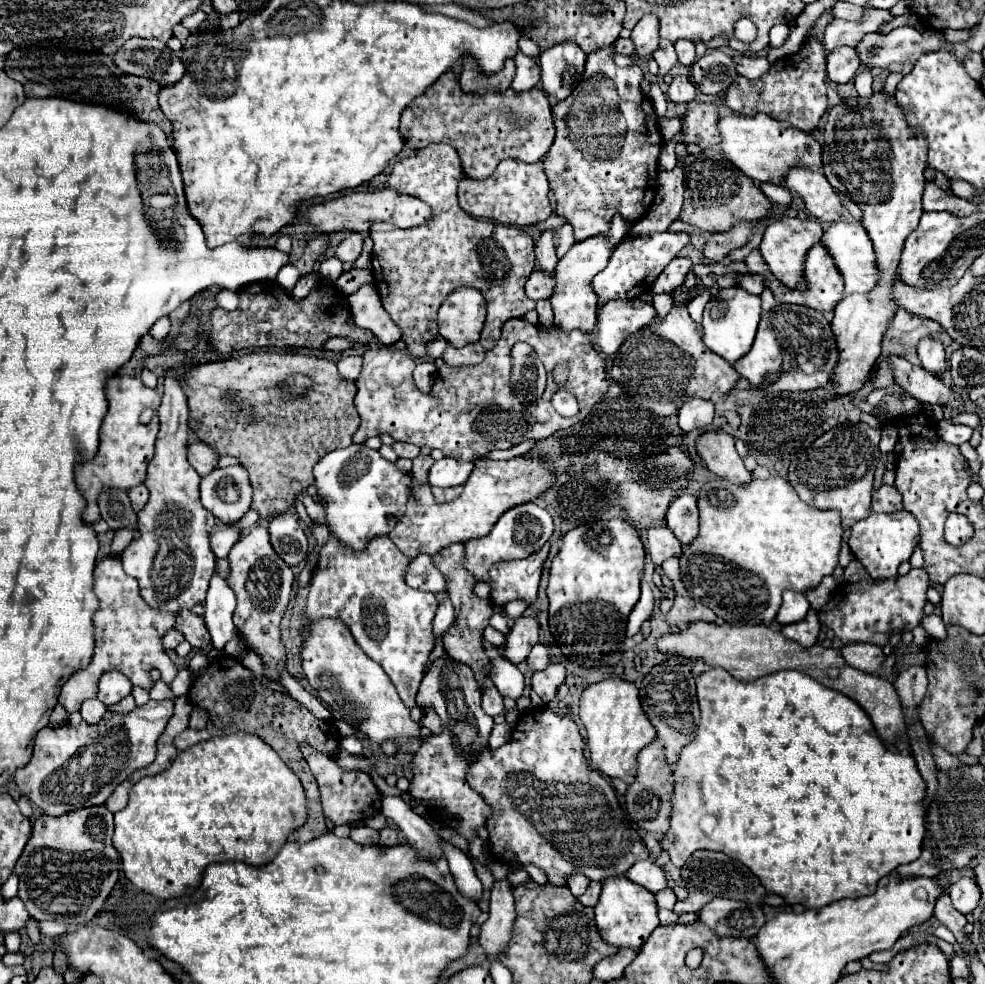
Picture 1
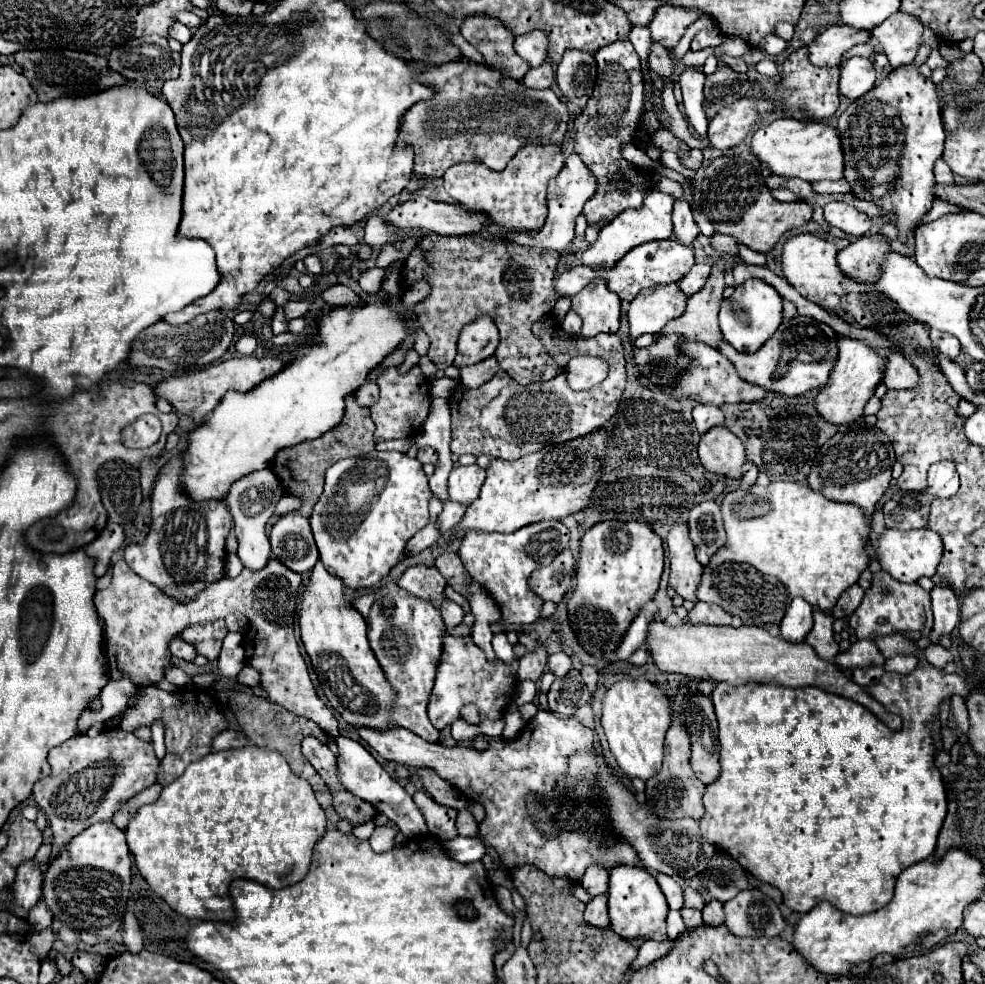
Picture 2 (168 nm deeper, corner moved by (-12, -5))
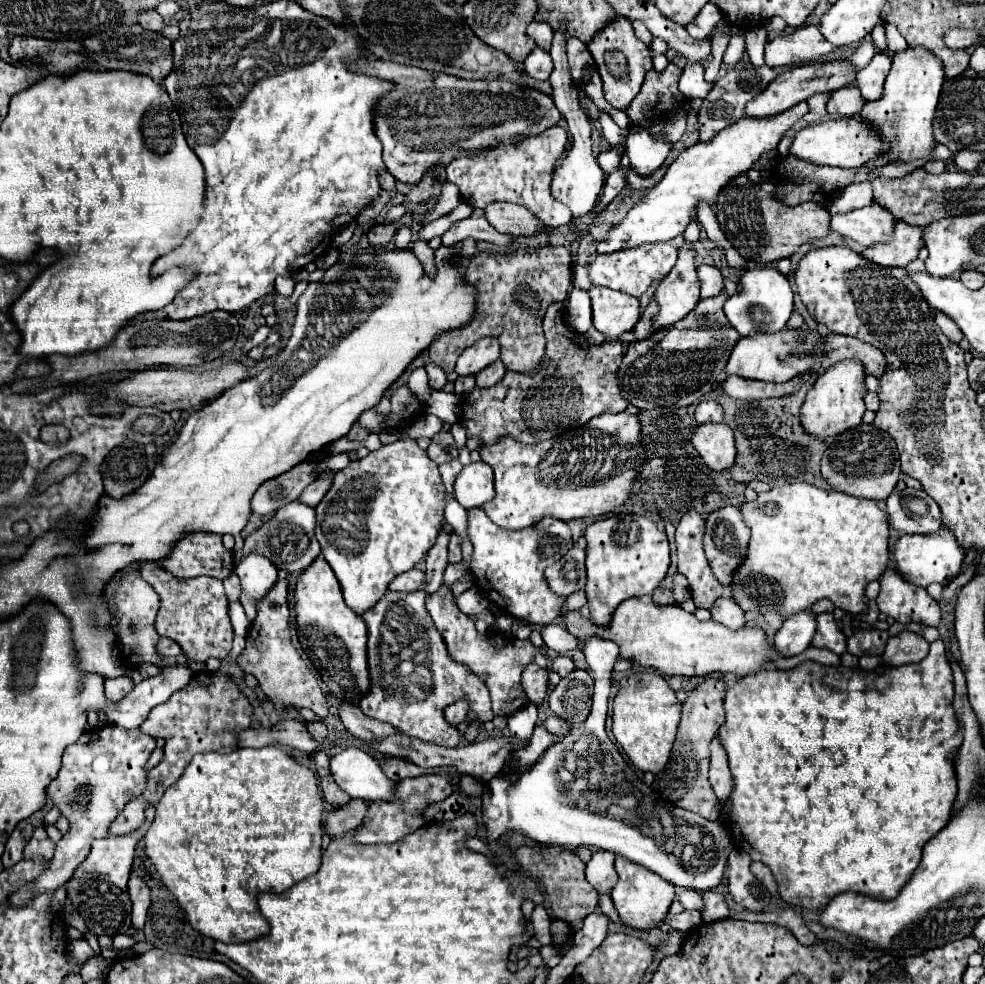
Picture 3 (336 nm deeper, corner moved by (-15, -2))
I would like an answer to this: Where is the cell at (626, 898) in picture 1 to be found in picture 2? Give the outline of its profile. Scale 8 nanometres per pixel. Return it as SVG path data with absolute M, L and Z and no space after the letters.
M619 865L617 869L611 869L611 879L609 879L609 919L611 919L611 929L629 939L629 941L659 941L667 943L669 935L665 929L665 917L667 917L667 901L665 895L661 893L657 881L653 875L649 875L643 867L629 867L629 865Z

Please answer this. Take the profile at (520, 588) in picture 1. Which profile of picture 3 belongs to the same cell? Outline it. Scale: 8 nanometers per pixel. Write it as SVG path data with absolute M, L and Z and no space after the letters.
M578 546L570 548L566 558L546 568L546 580L552 592L560 596L570 596L586 586L586 568L584 568L586 552Z

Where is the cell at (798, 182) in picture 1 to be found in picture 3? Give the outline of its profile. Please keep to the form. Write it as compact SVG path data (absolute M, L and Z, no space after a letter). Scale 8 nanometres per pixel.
M870 204L866 208L860 208L848 214L832 216L834 232L846 238L852 238L866 248L880 242L888 242L888 238L892 238L894 224L896 224L894 216L878 204Z

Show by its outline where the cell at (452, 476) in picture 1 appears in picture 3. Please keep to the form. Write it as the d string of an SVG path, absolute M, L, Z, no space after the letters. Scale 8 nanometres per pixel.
M472 462L462 468L454 482L454 498L466 510L486 504L494 498L494 474L486 462Z

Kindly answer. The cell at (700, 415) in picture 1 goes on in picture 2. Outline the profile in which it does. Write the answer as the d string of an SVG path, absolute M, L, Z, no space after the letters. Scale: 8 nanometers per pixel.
M697 405L693 409L693 421L695 421L695 427L697 431L703 435L707 433L711 427L717 427L717 425L723 425L723 413L717 405Z

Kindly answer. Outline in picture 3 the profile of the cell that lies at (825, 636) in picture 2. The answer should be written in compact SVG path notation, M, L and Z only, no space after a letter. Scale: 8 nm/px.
M818 614L816 616L816 634L812 638L812 646L828 648L836 654L846 652L846 636L836 626L832 614Z

